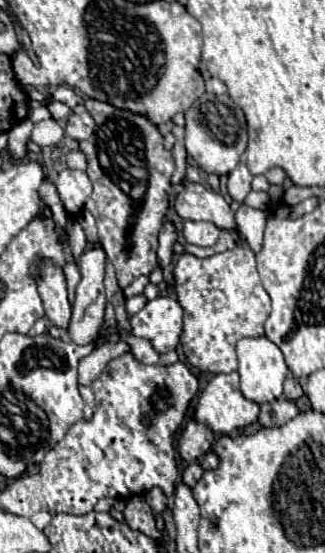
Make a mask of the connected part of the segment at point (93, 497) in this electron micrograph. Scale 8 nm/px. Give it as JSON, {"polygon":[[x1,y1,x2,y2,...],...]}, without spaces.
{"polygon":[[123,353,109,361,107,369,91,385,97,401,97,409,91,421,77,421,53,451,39,463,43,477,43,497,51,513,85,515,97,511,95,503,103,497,129,497,131,493,145,495,151,487,161,487,165,495,173,495,177,479,177,463,173,439,179,431,187,407,199,391,199,381,181,363,173,365,143,365,131,353]]}

